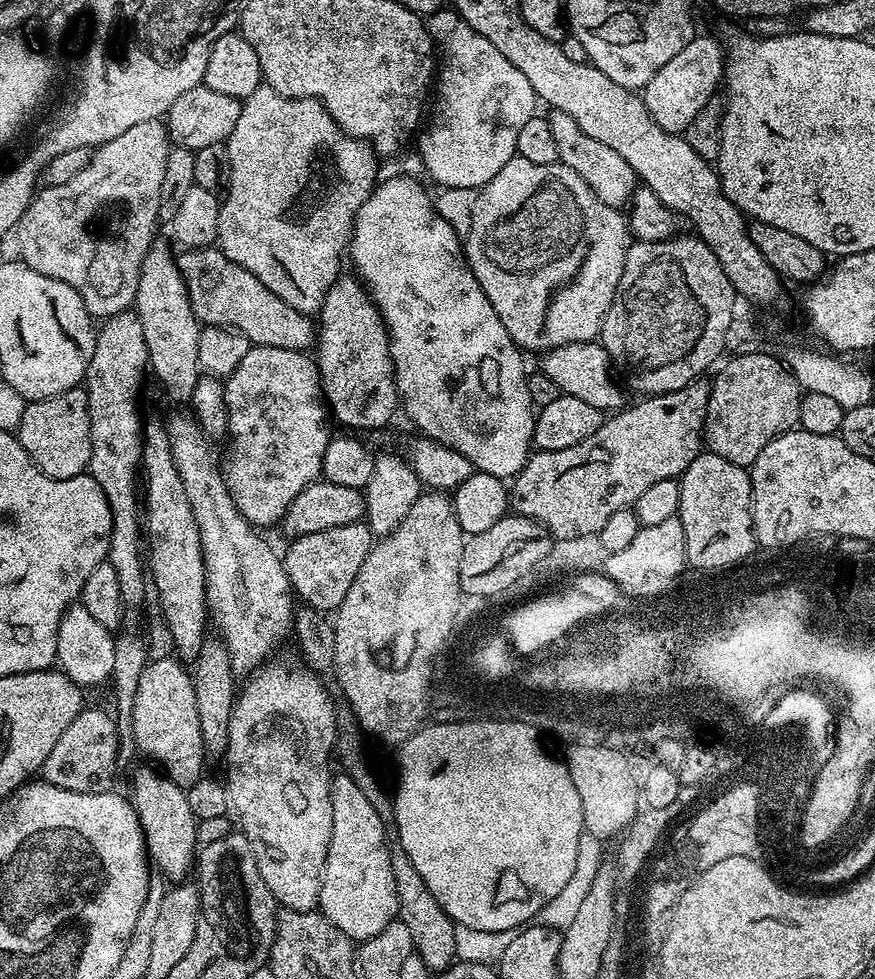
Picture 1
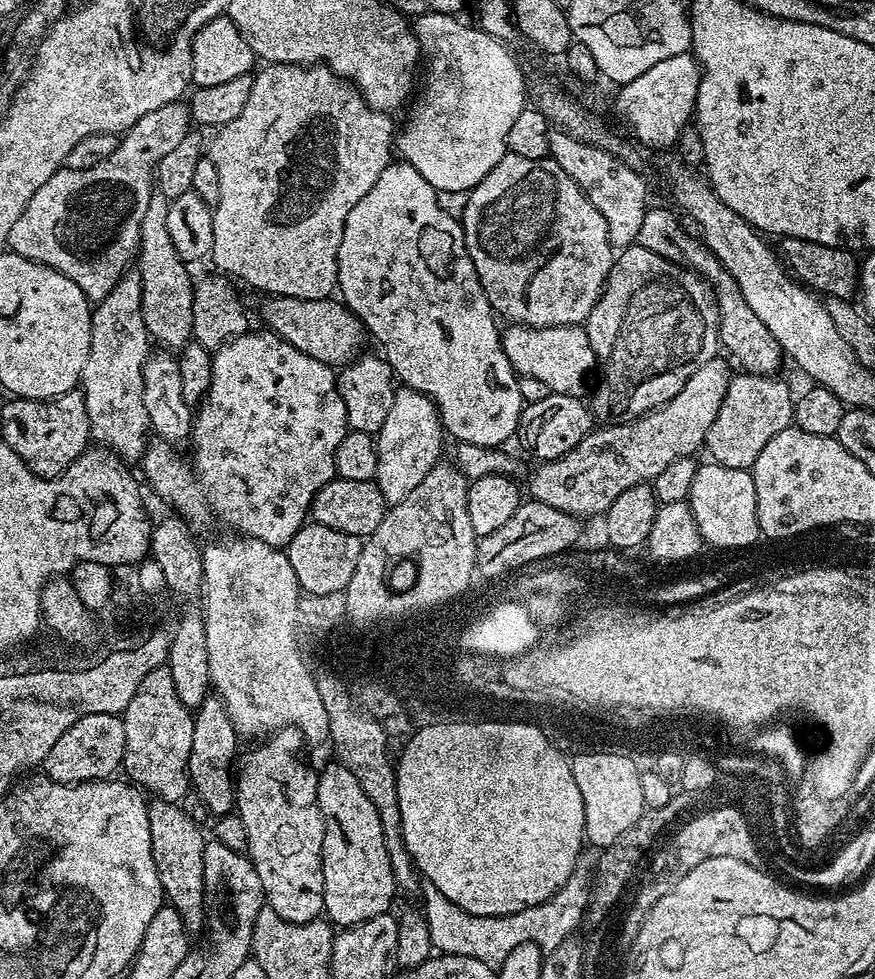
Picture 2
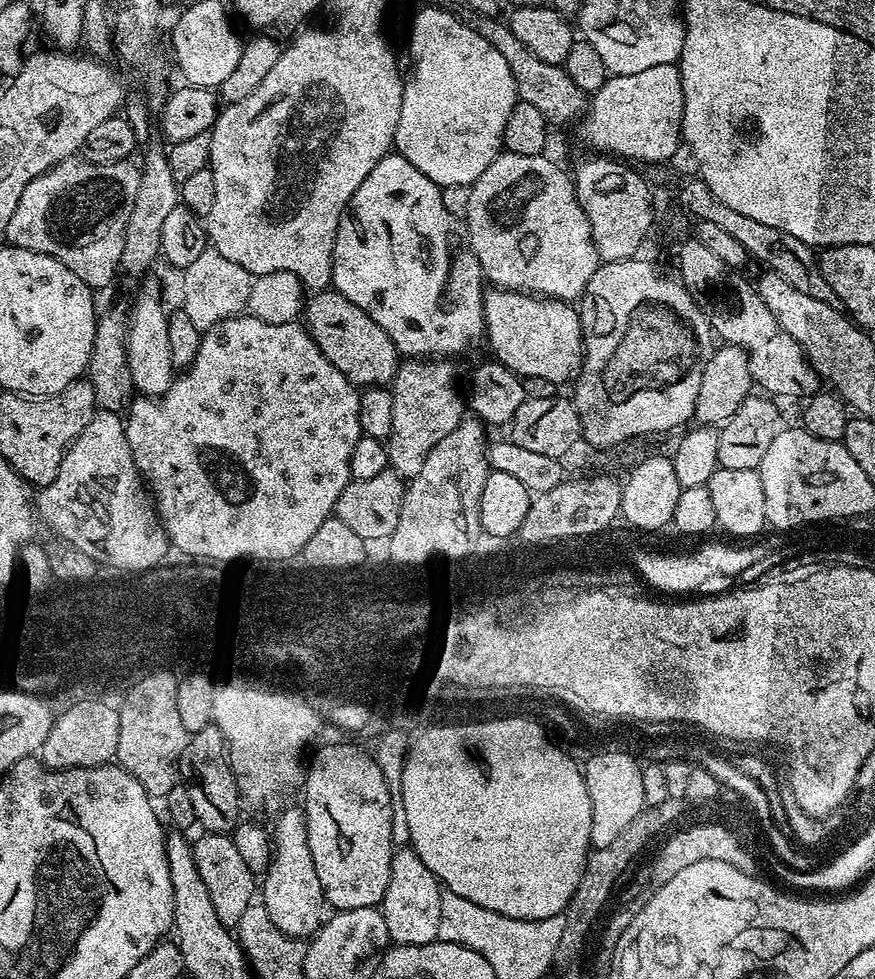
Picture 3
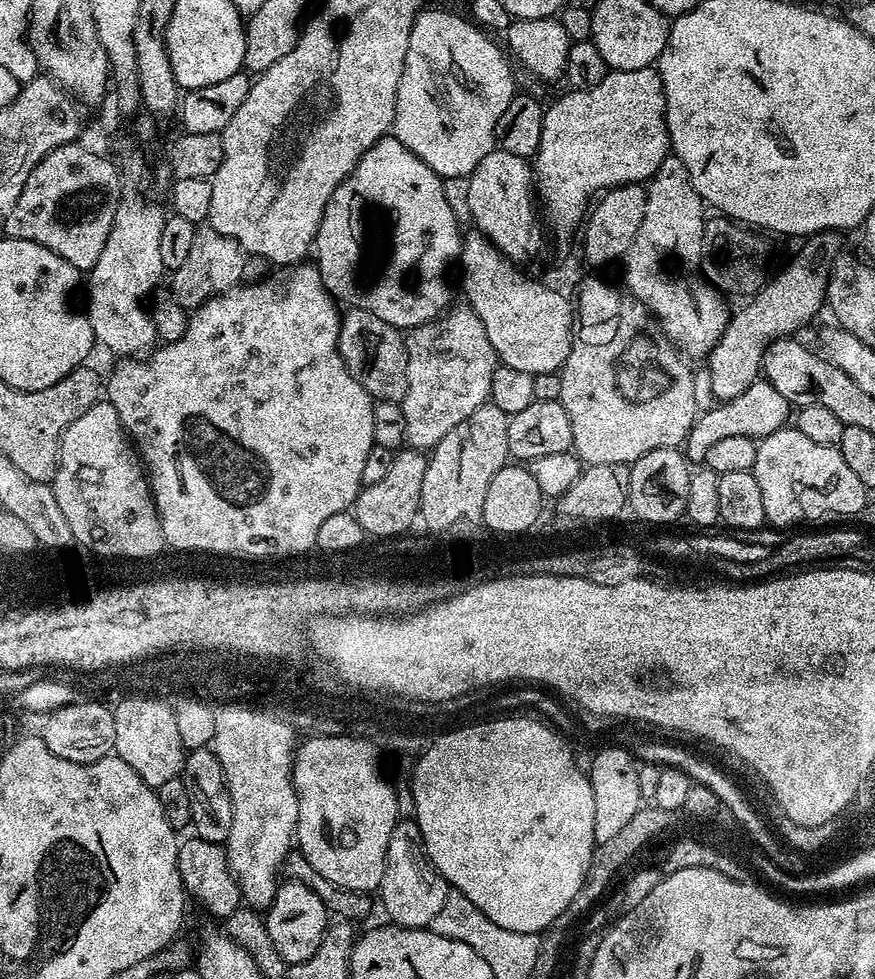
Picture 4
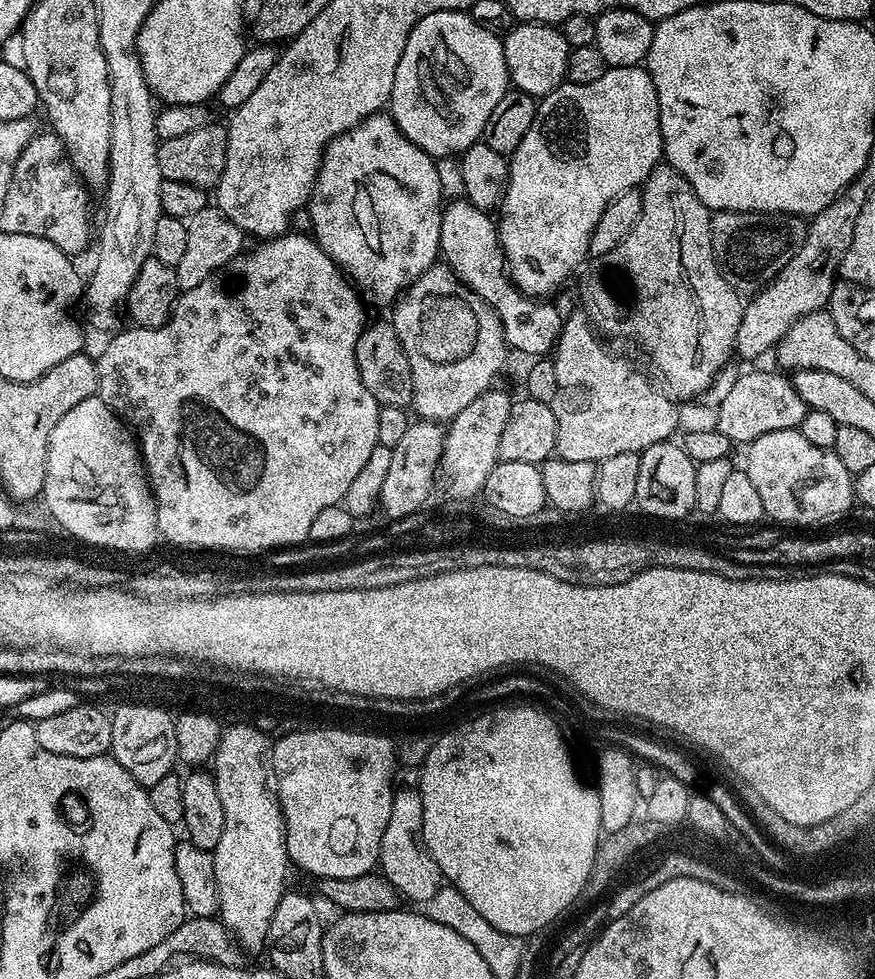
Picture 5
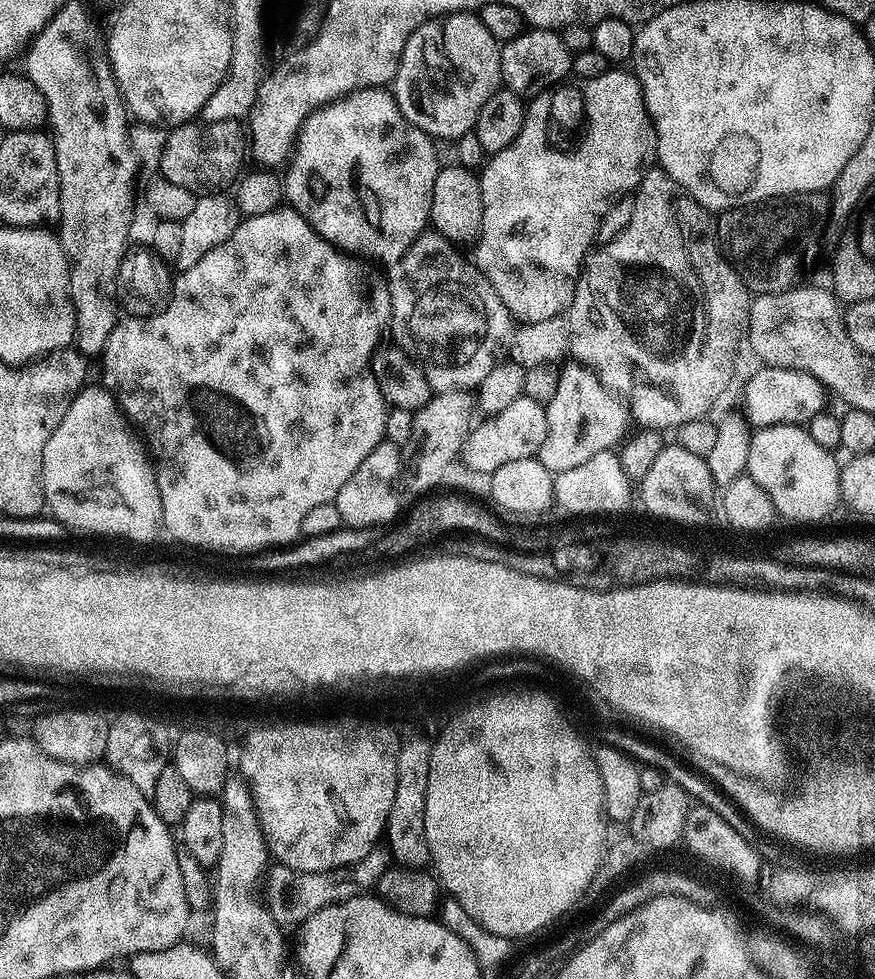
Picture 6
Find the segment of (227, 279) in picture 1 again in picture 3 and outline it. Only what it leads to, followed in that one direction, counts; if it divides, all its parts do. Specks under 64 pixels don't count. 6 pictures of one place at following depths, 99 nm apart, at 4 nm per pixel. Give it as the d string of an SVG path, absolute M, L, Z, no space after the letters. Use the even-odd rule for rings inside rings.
M335 290L317 291L311 299L307 301L306 307L302 312L302 320L312 335L322 354L342 374L348 381L357 386L388 386L392 379L396 377L396 370L402 363L401 353L396 351L396 343L350 298L346 298L342 293Z

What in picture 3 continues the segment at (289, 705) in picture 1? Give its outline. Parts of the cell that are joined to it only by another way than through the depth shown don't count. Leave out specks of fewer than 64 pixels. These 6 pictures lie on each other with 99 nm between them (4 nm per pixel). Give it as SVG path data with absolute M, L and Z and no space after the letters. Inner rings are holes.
M299 807L287 808L279 813L281 816L277 818L276 825L270 828L272 857L267 875L262 880L262 902L266 906L266 914L270 914L270 922L274 922L282 934L311 938L326 919L326 901L310 854L308 821Z

